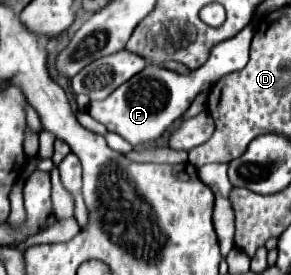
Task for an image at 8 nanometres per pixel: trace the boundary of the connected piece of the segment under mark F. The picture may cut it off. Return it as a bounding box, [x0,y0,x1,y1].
[88,25,254,145]

